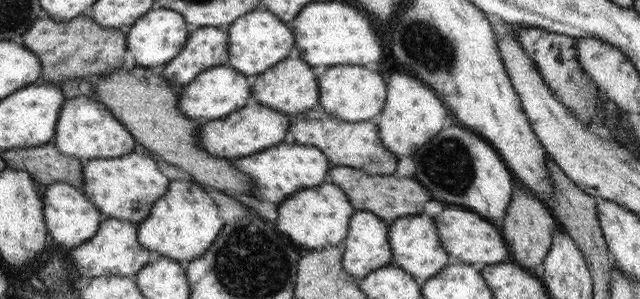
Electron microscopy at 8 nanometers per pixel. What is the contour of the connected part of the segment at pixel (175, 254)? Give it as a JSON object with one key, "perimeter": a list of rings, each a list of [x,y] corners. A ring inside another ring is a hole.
{"perimeter":[[[171,181],[167,193],[154,203],[150,217],[139,225],[139,243],[155,256],[170,258],[180,264],[192,262],[206,254],[225,227],[218,215],[218,206],[198,183]]]}

